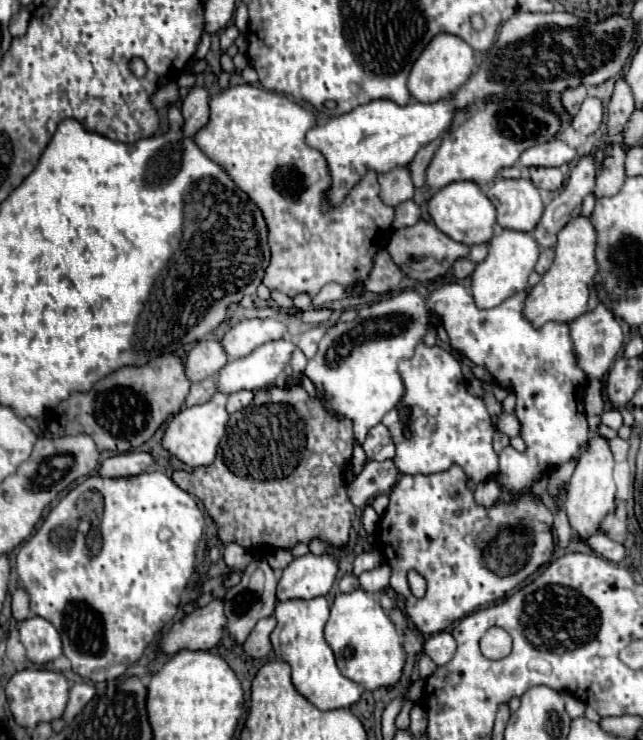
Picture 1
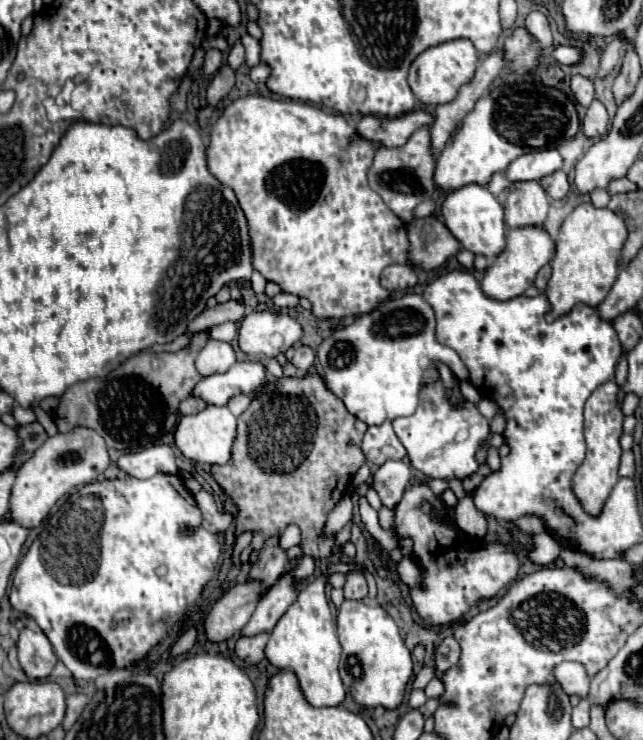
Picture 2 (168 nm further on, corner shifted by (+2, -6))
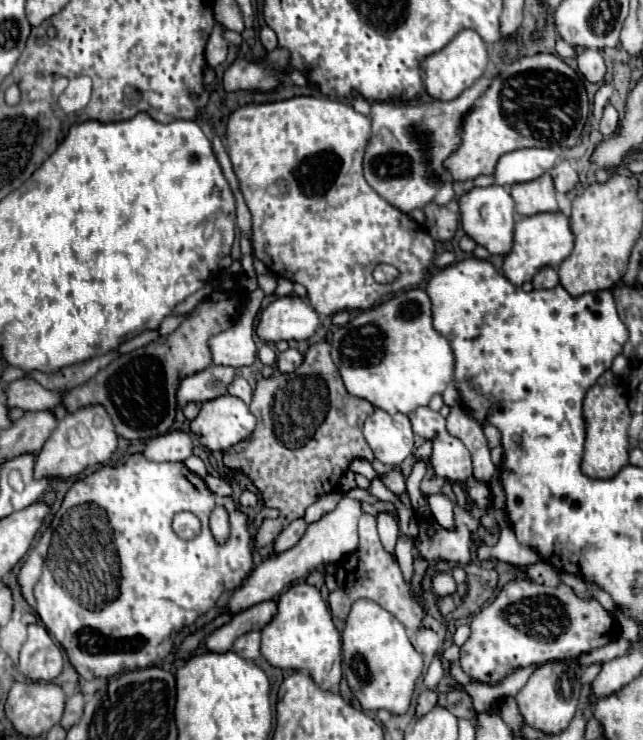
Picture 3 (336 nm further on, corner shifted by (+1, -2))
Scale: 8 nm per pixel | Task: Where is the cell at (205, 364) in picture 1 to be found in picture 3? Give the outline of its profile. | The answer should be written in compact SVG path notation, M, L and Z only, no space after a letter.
M254 292L248 296L246 308L238 324L230 326L226 332L220 332L208 340L212 364L242 368L250 366L256 360L254 320L258 312L260 312L260 292Z

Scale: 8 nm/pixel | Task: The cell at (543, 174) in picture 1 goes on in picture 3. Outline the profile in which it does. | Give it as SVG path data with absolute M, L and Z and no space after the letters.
M560 160L552 170L550 170L550 176L554 180L554 188L556 192L560 194L566 194L574 188L574 184L578 182L578 174L576 170L566 162L566 160Z

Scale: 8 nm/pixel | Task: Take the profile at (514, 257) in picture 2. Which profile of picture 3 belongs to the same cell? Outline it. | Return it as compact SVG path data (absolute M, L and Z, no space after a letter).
M544 212L520 218L514 226L514 244L512 250L504 256L502 272L514 286L522 286L524 282L530 282L540 268L558 266L572 252L572 246L574 246L574 236L570 232L570 222L564 214Z

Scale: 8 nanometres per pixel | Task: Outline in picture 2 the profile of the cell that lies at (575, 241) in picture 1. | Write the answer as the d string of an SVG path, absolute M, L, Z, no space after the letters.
M583 202L573 208L557 234L557 252L551 260L551 280L545 290L553 310L547 320L555 320L567 314L575 304L599 306L609 294L619 274L621 248L627 240L627 226L623 216L615 216L609 208L595 208L591 202Z

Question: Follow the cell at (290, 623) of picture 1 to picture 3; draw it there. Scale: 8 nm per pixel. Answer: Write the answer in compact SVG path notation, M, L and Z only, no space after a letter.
M296 582L278 598L278 614L262 630L262 656L276 668L308 670L322 690L336 690L342 678L342 640L320 590Z

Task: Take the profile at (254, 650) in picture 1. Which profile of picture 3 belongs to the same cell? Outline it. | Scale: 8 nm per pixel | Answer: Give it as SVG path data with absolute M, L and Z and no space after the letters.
M248 632L248 634L240 636L234 642L232 650L238 656L242 656L244 660L256 660L256 658L260 658L260 632Z

